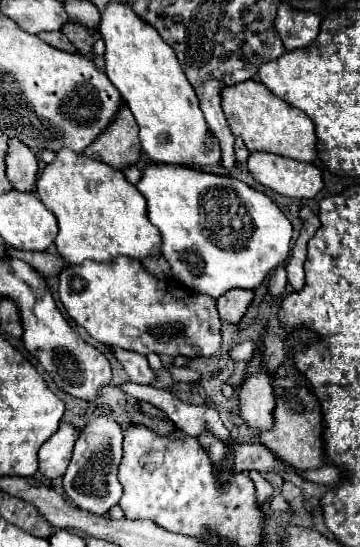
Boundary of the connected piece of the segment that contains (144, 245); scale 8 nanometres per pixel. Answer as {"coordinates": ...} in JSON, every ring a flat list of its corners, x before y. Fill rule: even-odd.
{"coordinates":[[58,150,56,158,40,172,36,180,36,194,58,218,60,232,56,236,56,248,58,254,70,264,82,264,84,260,108,262,108,258,116,258,120,254,138,260,160,254,160,234,146,216,146,198,126,180,122,170,116,170,106,162,76,154,72,150]]}

